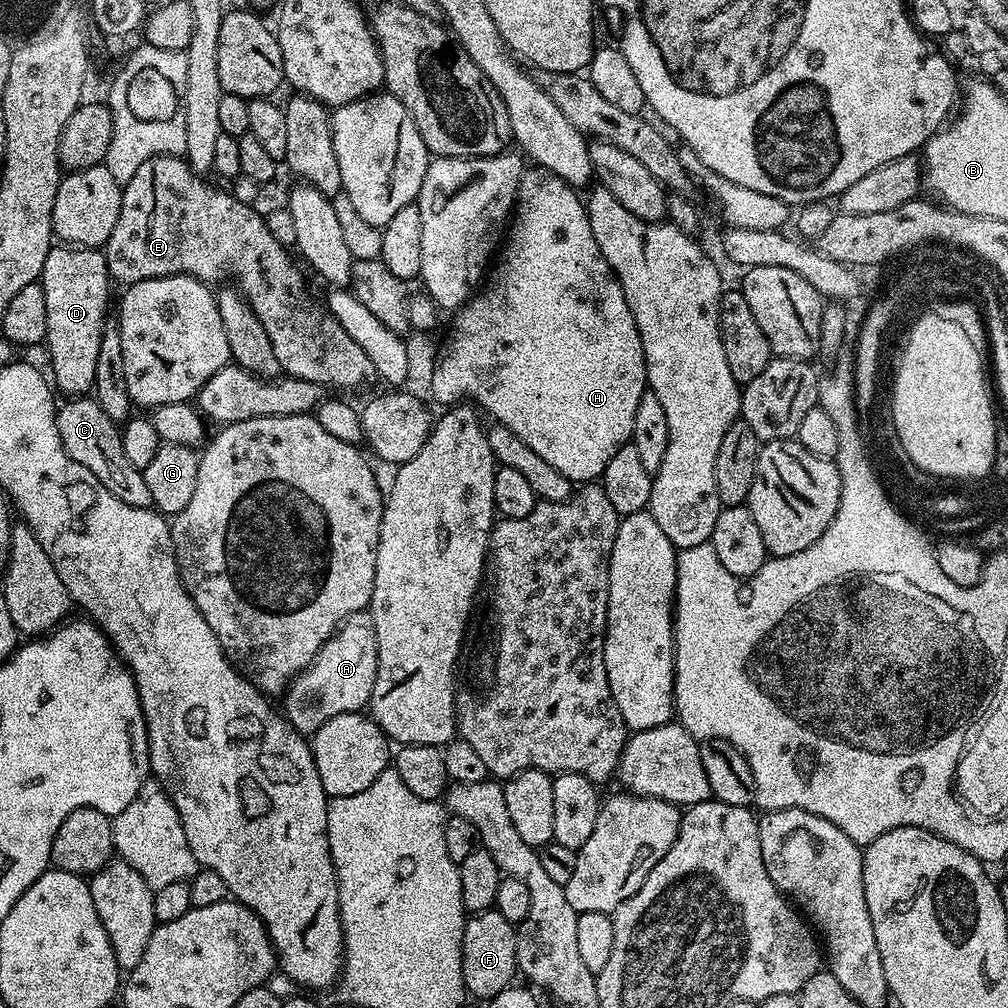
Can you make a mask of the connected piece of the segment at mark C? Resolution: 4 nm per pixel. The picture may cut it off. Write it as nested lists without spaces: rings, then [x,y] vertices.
[[[95,398],[65,399],[56,409],[56,425],[66,454],[74,462],[86,466],[86,470],[90,470],[90,474],[94,474],[94,478],[98,478],[98,482],[114,494],[114,498],[126,502],[126,506],[152,508],[150,489],[146,486],[143,471],[135,468],[126,458],[117,421],[110,419]]]

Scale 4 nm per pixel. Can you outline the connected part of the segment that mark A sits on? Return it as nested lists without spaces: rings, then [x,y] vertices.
[[[371,611],[355,612],[352,616],[347,616],[341,622],[336,633],[328,639],[318,650],[318,654],[312,663],[304,671],[299,672],[288,685],[283,693],[284,708],[282,715],[297,732],[301,734],[313,734],[324,722],[330,718],[337,717],[338,714],[347,712],[359,712],[369,707],[372,691],[374,690],[374,678],[378,670],[378,634],[374,634],[374,618]]]

